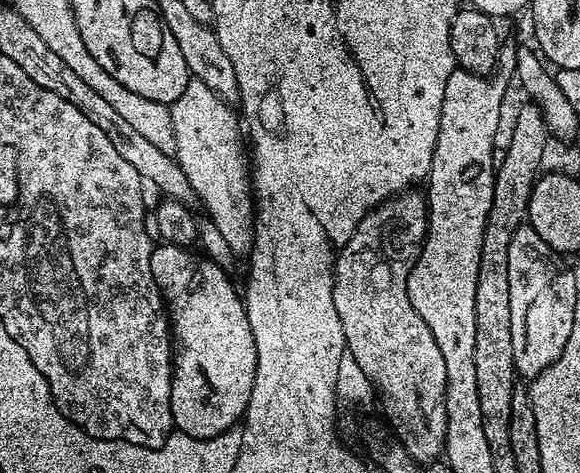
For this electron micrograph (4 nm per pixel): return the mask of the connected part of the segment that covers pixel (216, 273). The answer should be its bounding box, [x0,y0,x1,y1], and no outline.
[151,244,257,441]

